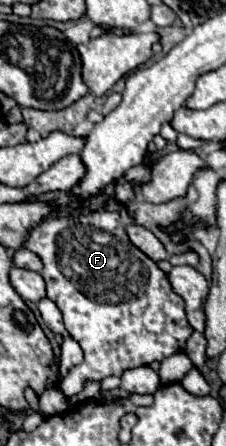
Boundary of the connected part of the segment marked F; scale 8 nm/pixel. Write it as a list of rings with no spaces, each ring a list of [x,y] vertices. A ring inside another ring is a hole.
[[[91,212],[87,216],[47,218],[43,224],[39,224],[39,228],[31,230],[25,248],[43,260],[45,268],[41,276],[45,276],[47,298],[57,304],[63,314],[65,330],[85,354],[85,360],[59,382],[59,390],[65,398],[79,394],[85,388],[85,382],[101,382],[107,376],[121,376],[129,368],[147,366],[153,360],[161,362],[183,350],[187,336],[193,332],[185,318],[185,302],[173,292],[169,278],[159,270],[159,266],[131,244],[125,226],[121,224],[119,212]],[[135,302],[147,302],[147,306],[139,312]]]

